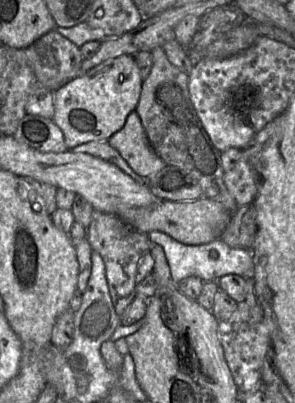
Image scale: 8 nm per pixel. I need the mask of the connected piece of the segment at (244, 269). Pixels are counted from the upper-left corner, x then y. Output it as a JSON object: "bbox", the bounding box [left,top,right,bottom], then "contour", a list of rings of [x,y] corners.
{"bbox":[148,230,254,284],"contour":[[[158,230],[149,232],[148,236],[151,242],[162,246],[164,249],[172,279],[176,284],[190,276],[199,277],[204,282],[217,281],[220,277],[229,274],[236,274],[251,281],[253,280],[254,261],[250,249],[230,247],[221,239],[217,239],[208,244],[186,245]]]}

